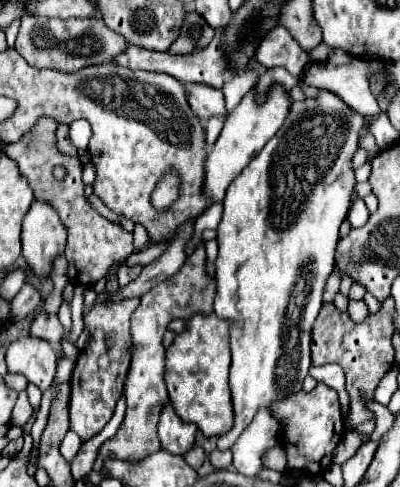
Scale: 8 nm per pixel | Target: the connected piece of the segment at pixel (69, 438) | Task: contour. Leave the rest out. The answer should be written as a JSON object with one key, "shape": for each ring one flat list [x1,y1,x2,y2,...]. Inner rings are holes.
{"shape":[[68,430,60,444,59,450,65,460,71,463,73,458,76,456,80,446,81,440,79,436,74,431]]}

